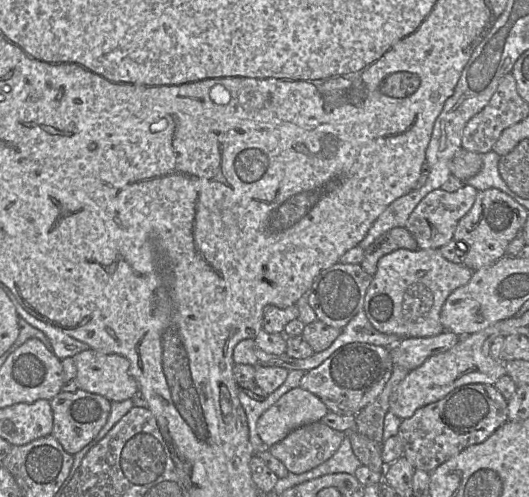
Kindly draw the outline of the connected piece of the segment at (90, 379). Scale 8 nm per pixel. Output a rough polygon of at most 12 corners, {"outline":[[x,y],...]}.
{"outline":[[90,347],[72,357],[78,389],[111,402],[138,383],[123,355]]}

